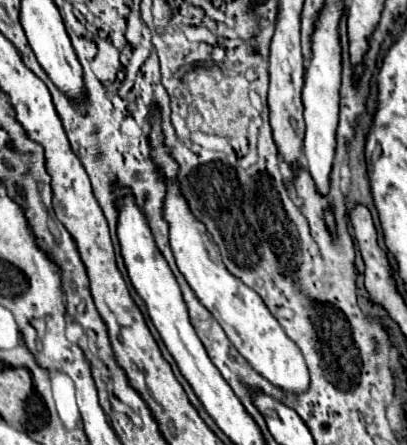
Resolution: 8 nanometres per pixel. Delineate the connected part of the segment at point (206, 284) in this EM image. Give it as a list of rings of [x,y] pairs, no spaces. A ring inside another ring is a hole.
[[[153,123],[151,155],[153,155],[153,161],[161,167],[163,175],[171,179],[165,205],[163,205],[163,215],[169,223],[169,243],[171,243],[179,271],[183,273],[191,289],[197,293],[199,301],[211,311],[211,315],[225,329],[235,349],[247,359],[247,363],[261,377],[265,377],[269,383],[273,383],[275,387],[287,393],[305,393],[309,389],[309,371],[307,371],[307,365],[299,347],[285,335],[279,321],[269,313],[261,297],[253,289],[243,285],[243,281],[227,273],[227,267],[223,265],[219,257],[219,249],[211,241],[211,235],[207,233],[205,225],[201,225],[199,221],[195,221],[195,217],[191,217],[191,211],[187,209],[187,201],[179,193],[179,187],[175,183],[179,165],[171,159],[171,149],[163,143],[159,123]]]

